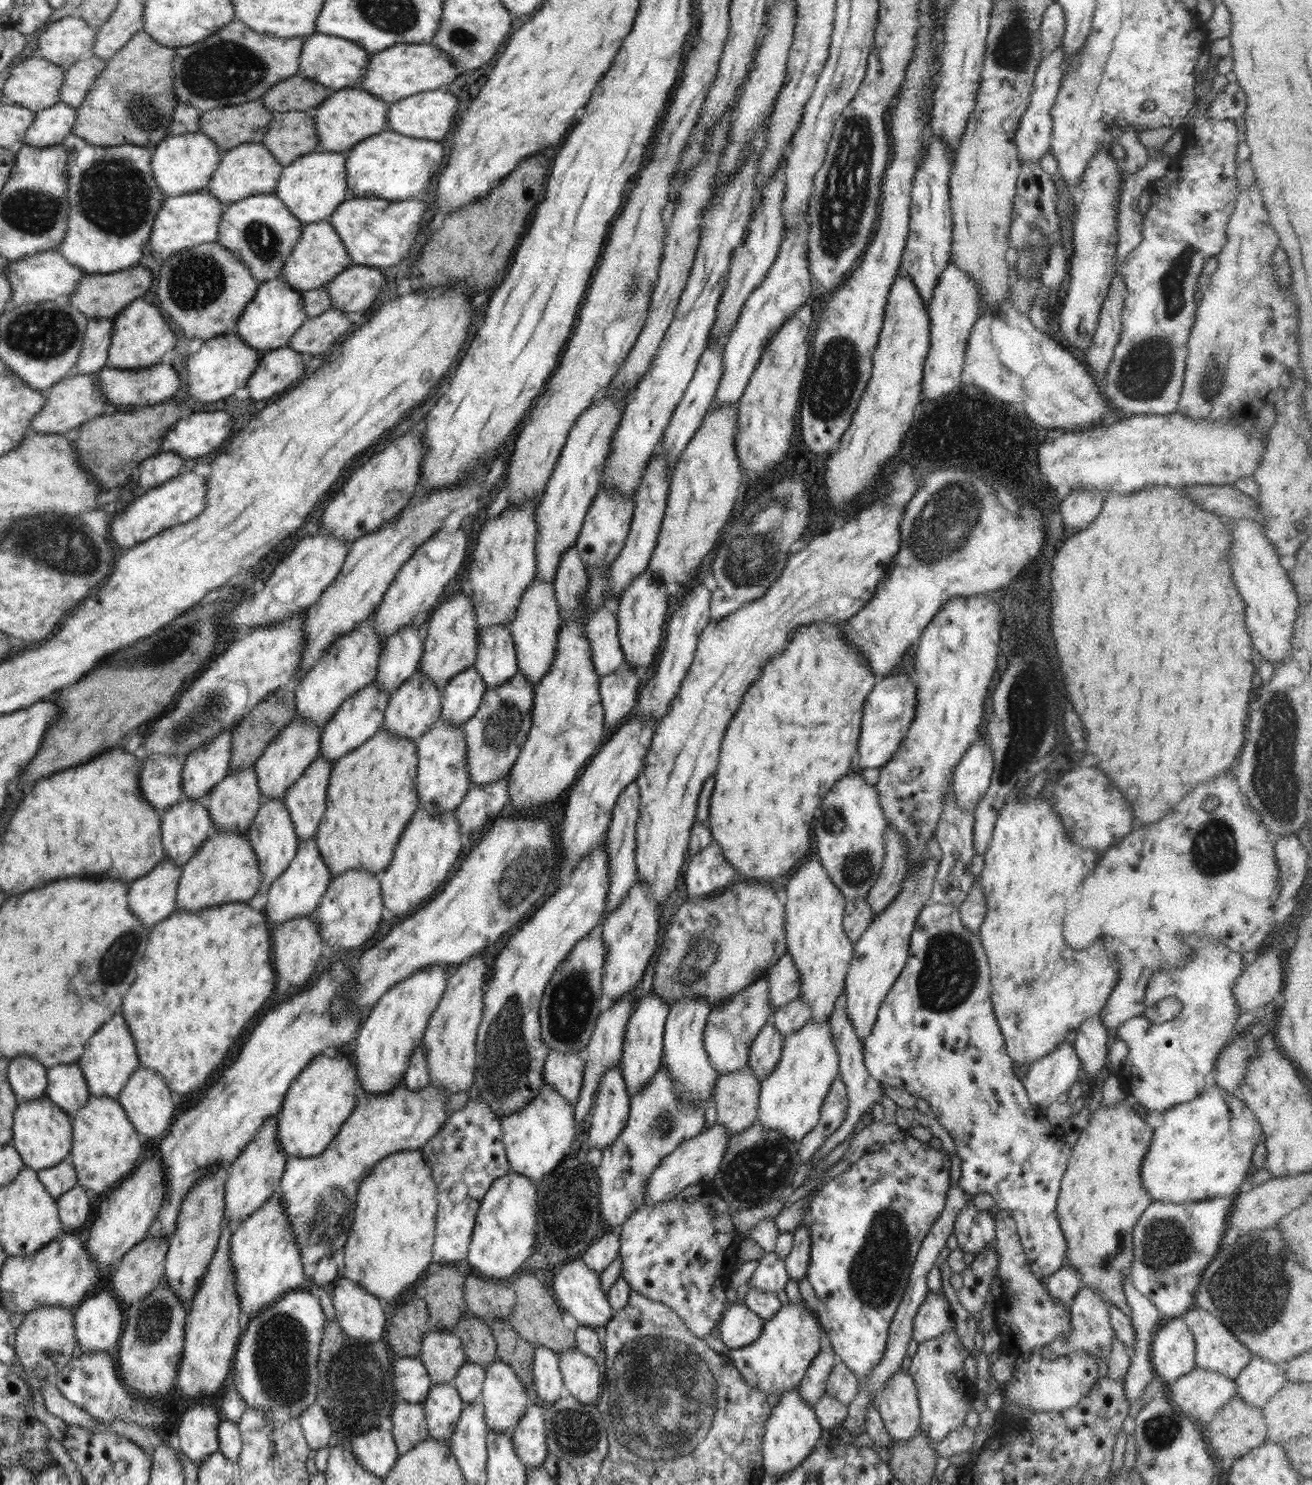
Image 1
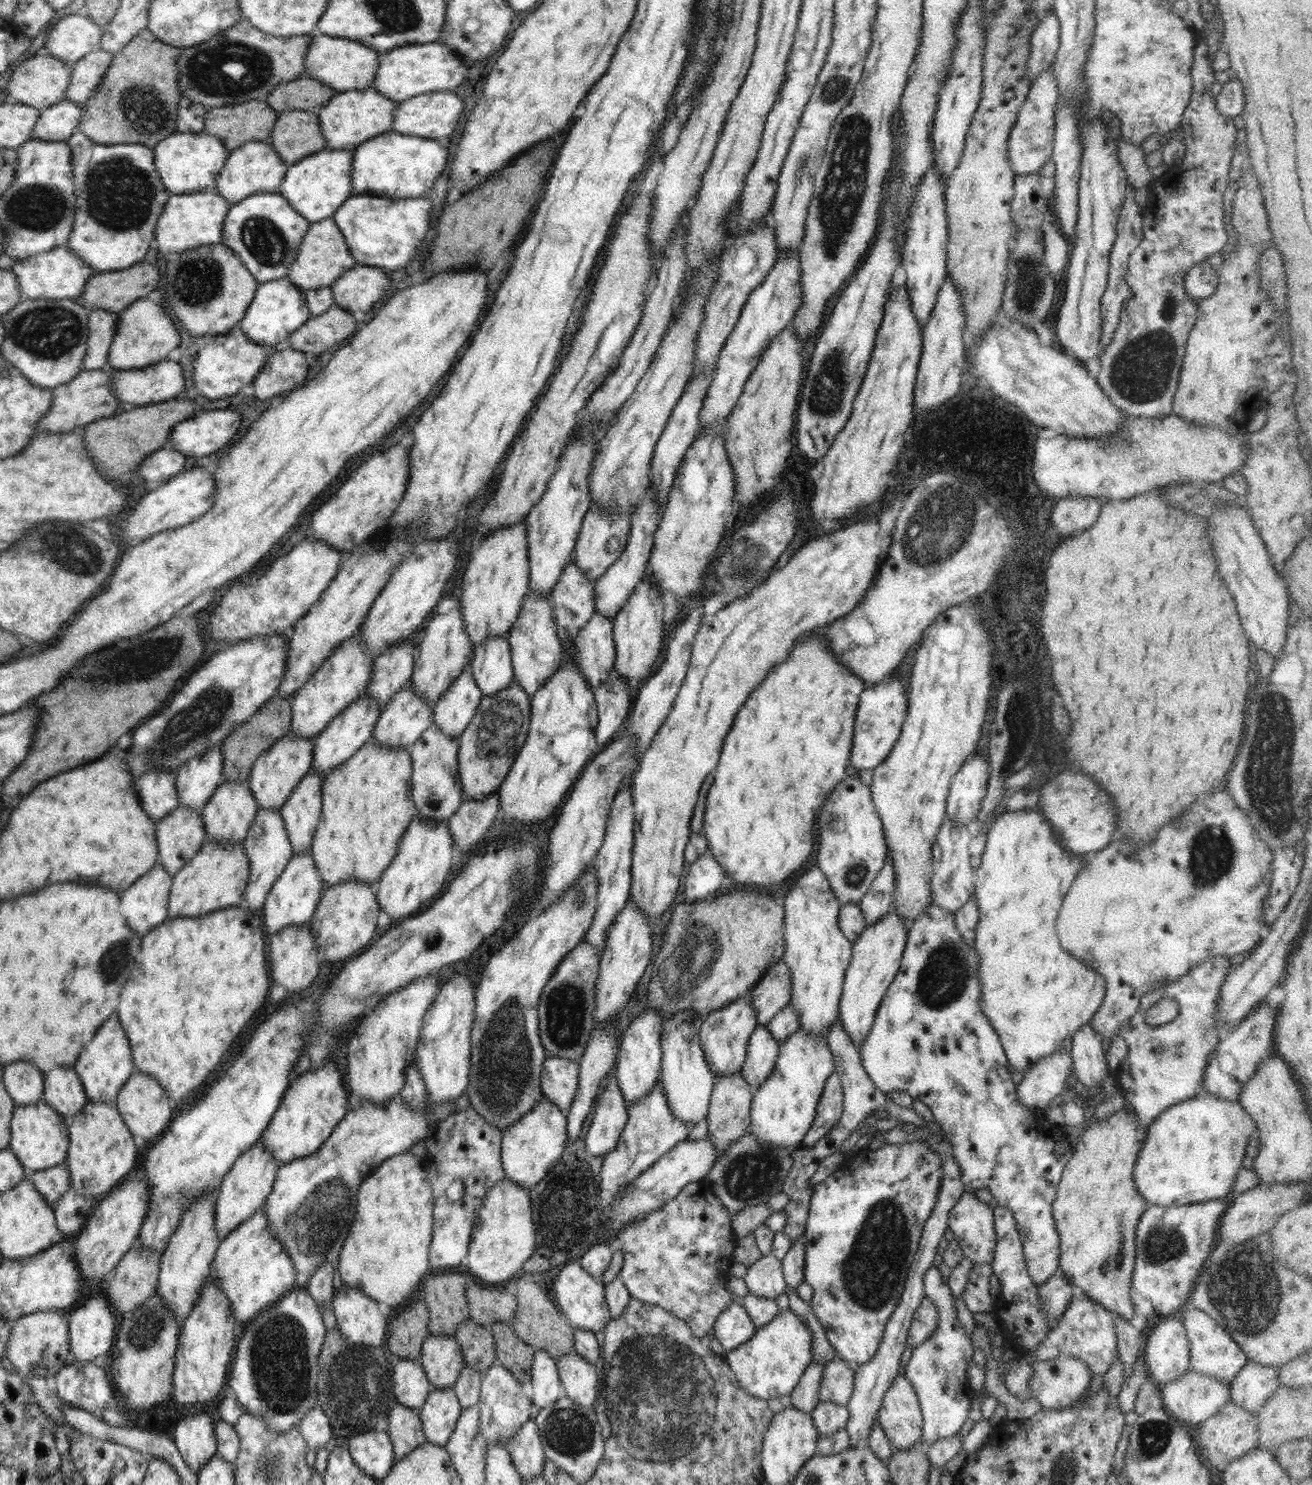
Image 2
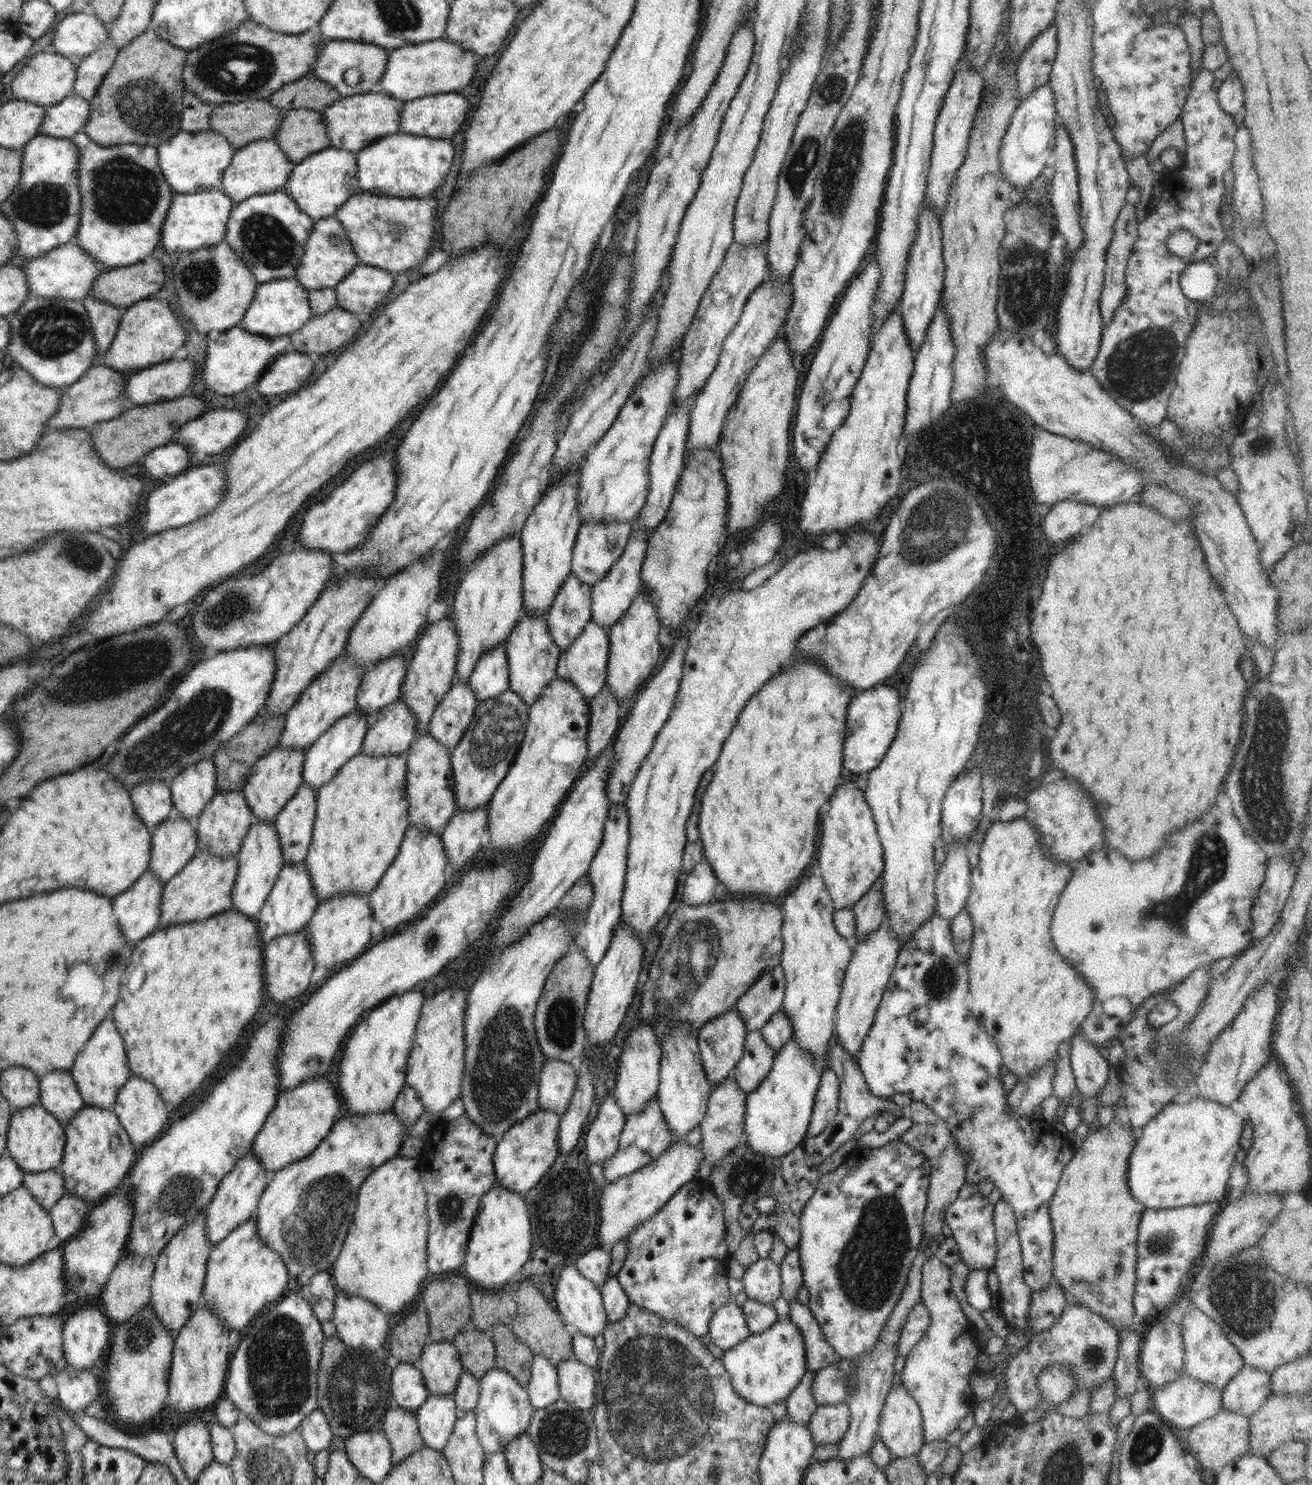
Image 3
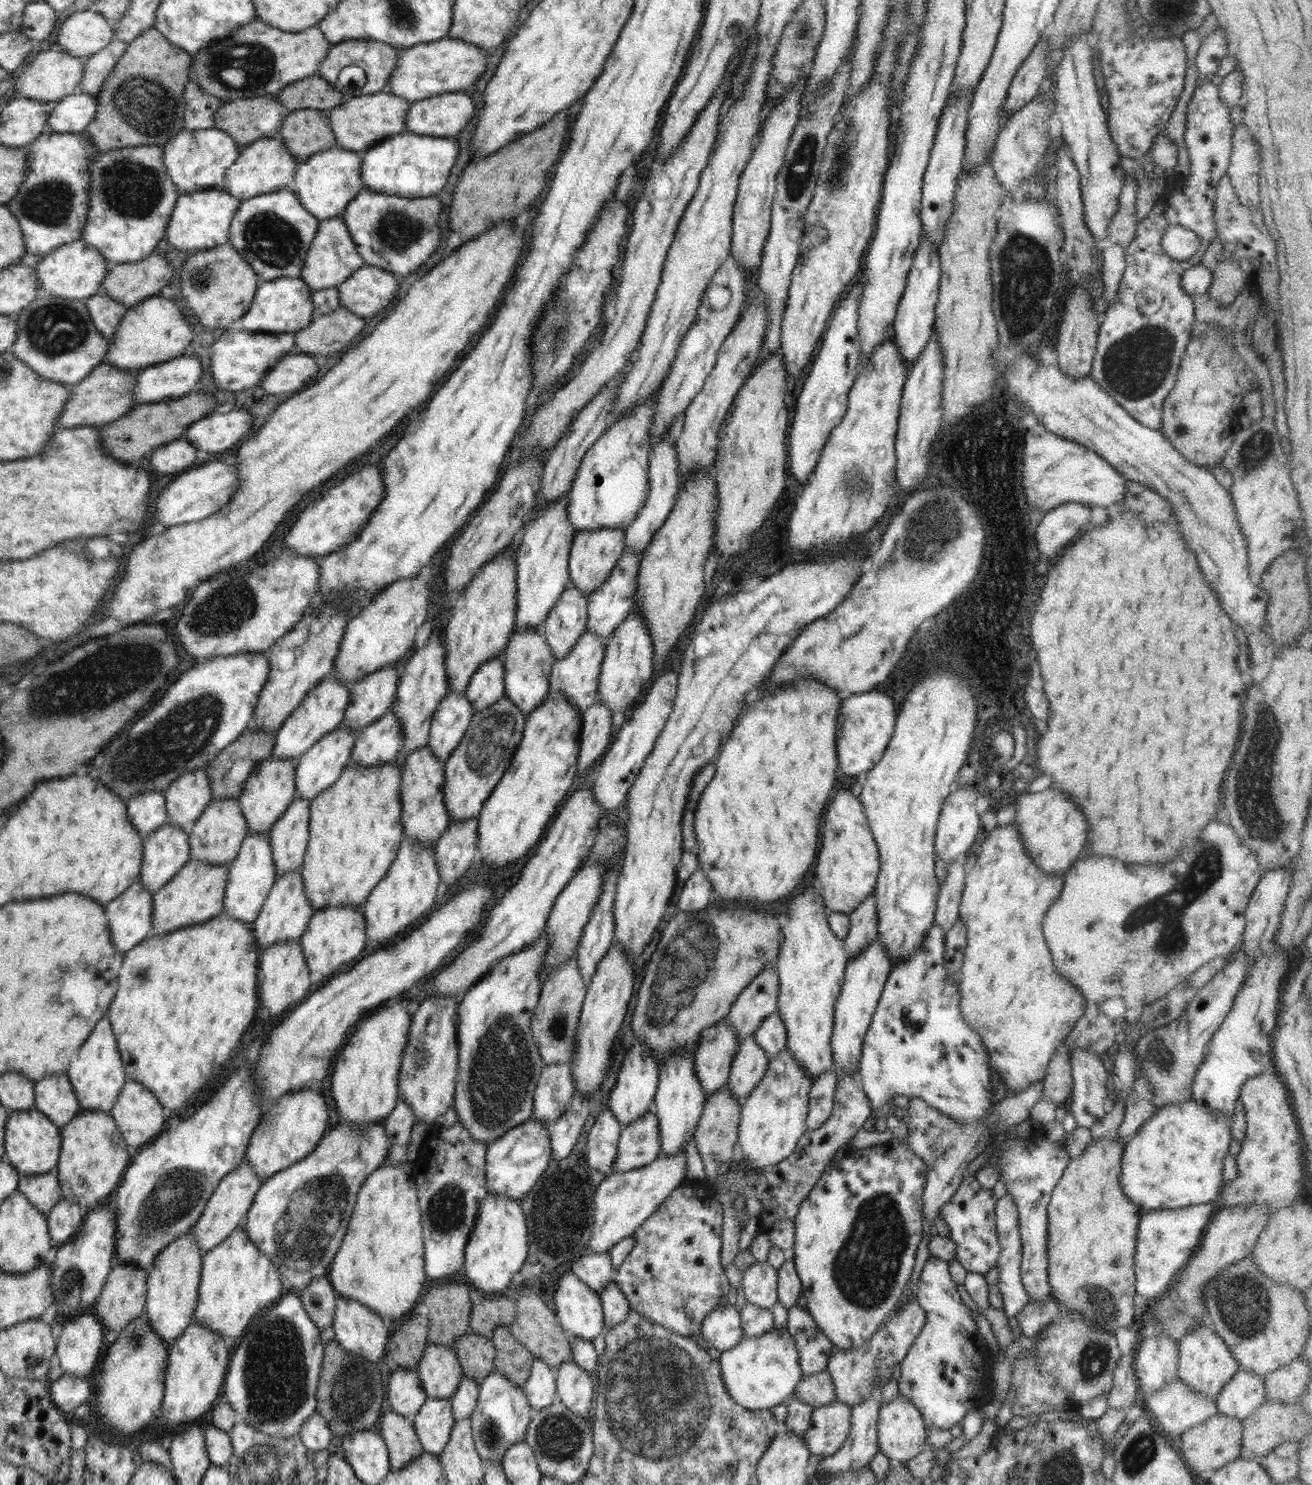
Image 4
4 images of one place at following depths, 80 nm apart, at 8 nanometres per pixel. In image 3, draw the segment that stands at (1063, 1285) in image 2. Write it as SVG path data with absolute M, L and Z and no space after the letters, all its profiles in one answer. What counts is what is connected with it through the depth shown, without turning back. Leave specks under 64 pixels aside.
M1053 1280L1046 1289L1032 1293L1030 1308L1028 1309L1028 1323L1034 1333L1047 1330L1057 1323L1058 1318L1070 1303L1062 1287L1058 1287Z

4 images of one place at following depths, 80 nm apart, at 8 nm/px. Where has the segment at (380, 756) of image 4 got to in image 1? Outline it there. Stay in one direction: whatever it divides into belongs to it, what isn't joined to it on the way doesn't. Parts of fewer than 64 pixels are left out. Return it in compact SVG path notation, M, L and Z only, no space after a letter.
M417 669L406 682L389 693L389 701L384 713L383 728L391 736L411 738L416 741L422 733L428 732L429 728L441 716L441 694L442 691L425 677L425 674Z

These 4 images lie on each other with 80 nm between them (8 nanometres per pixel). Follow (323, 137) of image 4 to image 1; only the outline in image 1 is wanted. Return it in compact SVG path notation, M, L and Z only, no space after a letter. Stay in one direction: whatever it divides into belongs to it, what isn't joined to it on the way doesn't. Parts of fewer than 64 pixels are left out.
M310 112L274 113L262 144L281 165L319 149L319 138Z

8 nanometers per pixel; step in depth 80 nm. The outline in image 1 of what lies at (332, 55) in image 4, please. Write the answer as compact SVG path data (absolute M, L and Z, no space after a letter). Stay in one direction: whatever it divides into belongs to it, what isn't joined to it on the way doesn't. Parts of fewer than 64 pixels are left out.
M314 33L303 42L299 58L299 74L318 84L322 84L331 92L346 87L358 87L361 78L367 74L370 53L351 40L337 36Z

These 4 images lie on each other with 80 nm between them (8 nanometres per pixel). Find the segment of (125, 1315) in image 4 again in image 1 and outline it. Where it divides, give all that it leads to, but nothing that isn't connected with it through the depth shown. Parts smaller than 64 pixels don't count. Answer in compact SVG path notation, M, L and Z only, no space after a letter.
M169 1236L147 1237L133 1246L126 1255L119 1260L120 1265L112 1269L111 1281L112 1290L118 1296L121 1304L129 1311L147 1295L151 1295L164 1281L164 1266L166 1264L166 1256L168 1254Z

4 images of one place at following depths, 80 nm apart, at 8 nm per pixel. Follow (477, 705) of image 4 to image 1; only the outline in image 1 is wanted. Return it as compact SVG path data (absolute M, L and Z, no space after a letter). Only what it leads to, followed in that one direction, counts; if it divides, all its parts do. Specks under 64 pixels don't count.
M493 624L479 631L475 667L488 689L501 686L518 671L508 624Z

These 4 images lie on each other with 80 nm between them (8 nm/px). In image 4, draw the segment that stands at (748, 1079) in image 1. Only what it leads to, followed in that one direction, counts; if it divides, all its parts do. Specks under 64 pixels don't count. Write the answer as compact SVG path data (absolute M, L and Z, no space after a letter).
M727 1087L707 1097L696 1132L693 1134L707 1178L713 1180L729 1170L734 1144L737 1143L740 1119L741 1103Z

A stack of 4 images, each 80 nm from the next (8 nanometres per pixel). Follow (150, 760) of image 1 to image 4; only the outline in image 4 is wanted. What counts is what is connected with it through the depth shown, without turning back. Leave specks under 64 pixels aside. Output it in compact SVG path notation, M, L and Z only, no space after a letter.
M150 791L132 796L127 802L128 816L140 837L147 837L167 824L165 791Z

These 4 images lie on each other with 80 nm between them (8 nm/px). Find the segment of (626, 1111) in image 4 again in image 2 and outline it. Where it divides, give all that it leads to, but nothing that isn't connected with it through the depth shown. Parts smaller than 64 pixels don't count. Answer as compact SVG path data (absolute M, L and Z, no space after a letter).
M647 1006L623 1032L614 1075L627 1105L642 1100L661 1080L663 1022L661 1014Z

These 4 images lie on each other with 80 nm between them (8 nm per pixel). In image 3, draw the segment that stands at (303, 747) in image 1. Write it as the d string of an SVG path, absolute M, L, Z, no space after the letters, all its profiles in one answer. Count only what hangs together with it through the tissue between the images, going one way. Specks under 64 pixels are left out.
M276 746L254 764L250 776L247 777L246 785L241 790L254 818L257 820L275 820L275 816L296 795L298 787L302 785L304 780L302 779L302 769L306 750L306 748Z

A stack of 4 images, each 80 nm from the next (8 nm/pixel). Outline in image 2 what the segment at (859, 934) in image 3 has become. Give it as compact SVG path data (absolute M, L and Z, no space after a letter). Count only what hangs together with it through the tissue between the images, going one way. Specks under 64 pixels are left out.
M888 854L885 865L859 900L860 910L864 913L864 924L868 927L884 919L892 910L894 897L895 870L893 860Z

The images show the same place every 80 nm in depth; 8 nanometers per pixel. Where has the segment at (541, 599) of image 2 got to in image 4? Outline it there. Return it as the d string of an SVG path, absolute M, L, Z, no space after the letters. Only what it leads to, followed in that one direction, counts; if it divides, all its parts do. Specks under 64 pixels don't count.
M538 627L521 628L513 632L502 655L505 668L505 696L518 707L522 714L527 716L549 695L549 676L556 658L553 657L552 649Z

